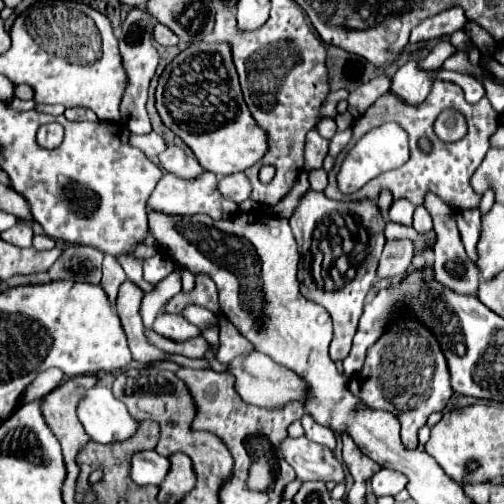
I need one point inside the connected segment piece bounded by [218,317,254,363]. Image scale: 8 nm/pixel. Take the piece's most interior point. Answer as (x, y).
(232, 344)

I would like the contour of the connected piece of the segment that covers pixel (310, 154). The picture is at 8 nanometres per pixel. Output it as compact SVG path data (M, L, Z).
M316 127L308 133L308 137L306 137L306 153L304 153L304 157L306 157L304 169L306 171L322 167L322 161L328 155L328 145L330 145L330 141L324 139L324 137L320 137Z

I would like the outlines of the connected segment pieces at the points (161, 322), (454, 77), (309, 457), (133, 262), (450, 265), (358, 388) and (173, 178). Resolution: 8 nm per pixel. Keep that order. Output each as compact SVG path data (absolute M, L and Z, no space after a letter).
M160 313L154 321L154 327L152 327L158 335L166 337L166 339L172 339L176 343L184 343L188 339L194 339L194 337L200 337L202 331L200 327L192 325L188 319L184 319L182 315L168 315L168 313Z
M438 71L438 75L434 75L436 79L442 79L442 81L452 81L456 85L462 87L464 95L466 95L466 101L468 103L478 103L482 97L484 97L484 89L482 89L482 83L472 77L472 75L466 75L466 73L458 73L458 71Z
M286 437L286 441L282 441L282 453L300 481L344 481L342 463L326 445L314 443L306 437Z
M120 253L120 255L116 255L116 261L122 265L122 269L126 271L130 281L140 285L144 289L144 293L150 293L152 285L142 279L142 261L140 259L136 259L132 253Z
M428 193L424 197L424 207L432 213L432 219L434 219L434 231L436 231L436 245L434 245L434 255L436 255L436 261L434 261L434 277L440 285L460 293L460 295L472 295L476 297L478 295L478 285L480 285L480 269L478 265L468 257L464 245L462 245L462 239L460 239L460 233L458 233L458 227L456 227L456 217L452 213L452 209L442 203L442 199L434 197L434 193Z
M398 317L392 321L380 339L368 349L364 367L356 379L350 379L348 389L370 409L386 409L400 417L402 443L406 449L418 447L418 429L428 415L442 411L452 395L448 363L436 335L414 319Z
M202 171L196 179L182 179L174 173L164 173L164 177L158 181L156 189L150 195L148 209L160 209L162 213L170 215L194 215L194 213L206 213L212 219L222 219L230 217L238 211L238 205L218 191L218 177L210 171Z

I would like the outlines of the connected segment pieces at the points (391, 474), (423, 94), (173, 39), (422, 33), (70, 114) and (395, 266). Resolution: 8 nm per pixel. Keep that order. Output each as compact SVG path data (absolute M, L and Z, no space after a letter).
M380 469L374 477L372 477L372 489L376 497L384 497L384 495L398 495L408 483L408 477L400 471L394 469Z
M408 61L406 65L402 65L392 77L390 85L390 93L394 93L396 97L400 97L404 103L410 105L422 103L428 97L434 73L434 71L420 71L416 65L418 61Z
M156 25L156 29L154 29L154 39L156 39L160 45L164 45L164 47L168 47L168 45L178 45L178 37L176 37L166 25Z
M458 7L446 9L446 13L428 17L418 27L414 27L410 41L420 43L420 41L430 41L430 39L440 39L444 35L452 35L452 33L464 29L464 25L466 25L466 15L462 13L462 9L458 9Z
M76 107L76 109L66 109L66 119L70 121L98 121L98 117L90 111L90 109L82 109L82 107Z
M410 239L388 241L380 257L378 277L394 277L398 273L404 273L410 267L414 255L416 255L416 247Z

